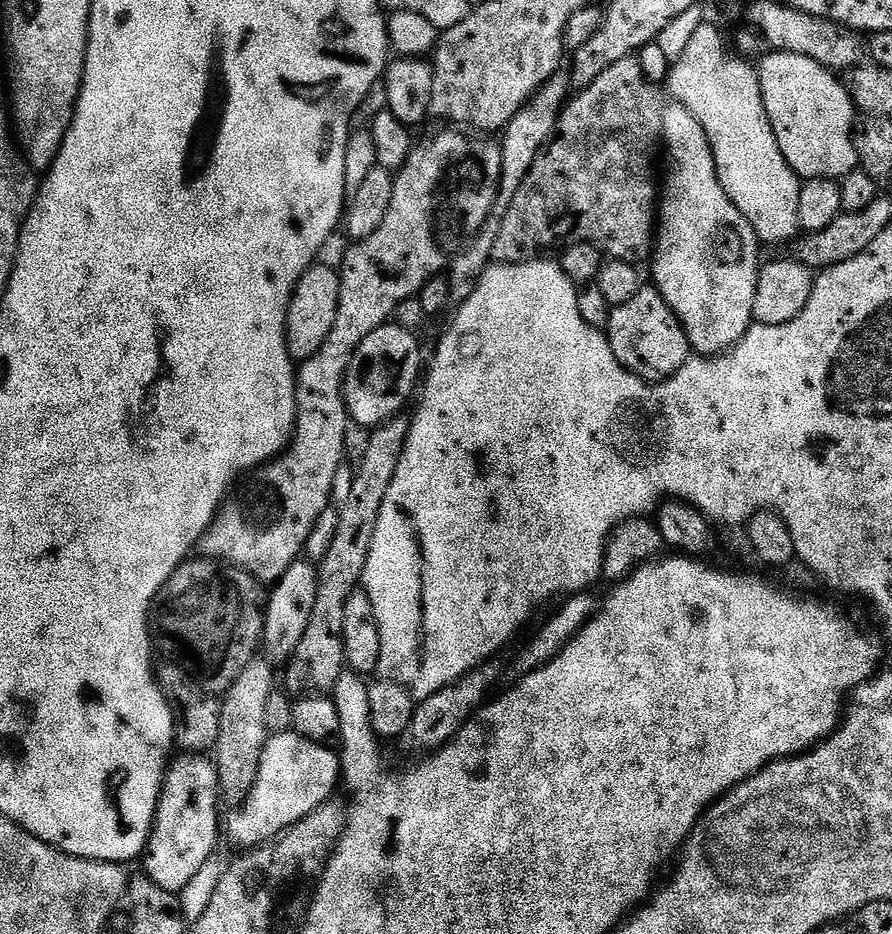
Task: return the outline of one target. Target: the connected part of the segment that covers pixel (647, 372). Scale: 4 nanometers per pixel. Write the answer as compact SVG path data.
M655 286L641 287L640 292L634 294L634 298L630 298L630 302L615 305L611 312L612 317L608 320L608 328L606 327L610 350L614 350L614 358L618 358L620 365L635 376L641 376L643 380L649 382L668 380L673 374L680 372L684 364L689 363L690 349L684 328Z

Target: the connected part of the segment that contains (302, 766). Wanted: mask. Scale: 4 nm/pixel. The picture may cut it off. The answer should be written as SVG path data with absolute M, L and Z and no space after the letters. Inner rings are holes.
M289 730L287 732L274 732L269 735L269 738L264 743L264 749L260 752L260 765L256 770L256 783L252 785L252 788L249 789L248 795L243 797L242 805L237 812L227 813L226 816L226 836L229 836L230 839L233 840L234 843L237 844L238 847L244 848L240 850L255 850L273 840L276 839L277 836L283 836L288 829L292 828L296 825L300 820L305 820L307 816L314 810L318 810L324 804L329 803L333 799L332 791L335 790L336 784L341 783L342 773L340 770L340 757L337 755L335 751L331 752L331 747L325 746L324 744L315 744L313 740L308 740L305 736L298 735L294 730Z

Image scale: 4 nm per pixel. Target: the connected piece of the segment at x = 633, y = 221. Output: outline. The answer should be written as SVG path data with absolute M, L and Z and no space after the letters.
M635 55L622 58L620 62L615 62L614 65L602 71L602 74L599 74L598 78L590 82L587 88L579 89L575 93L577 96L572 101L569 99L563 105L562 111L559 113L556 121L556 127L552 130L551 138L548 139L548 143L545 144L542 151L538 154L538 158L534 158L534 166L530 166L530 174L526 174L522 186L518 190L518 194L507 207L506 212L508 214L502 218L500 235L496 237L494 250L492 251L493 261L502 264L511 264L522 260L530 260L539 253L536 252L539 248L557 248L557 250L563 250L571 248L572 245L578 243L592 243L597 248L608 253L611 257L629 262L641 262L640 260L644 259L644 261L647 261L653 255L654 237L658 232L656 151L658 153L661 151L662 141L664 139L664 110L666 101L660 97L659 90L648 81L648 76L649 73L642 67L639 59Z

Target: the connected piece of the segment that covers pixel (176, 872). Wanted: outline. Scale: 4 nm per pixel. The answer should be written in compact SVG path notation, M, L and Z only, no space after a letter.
M180 754L169 763L164 774L164 786L160 790L160 801L156 807L156 820L152 823L152 835L148 837L146 855L143 857L143 871L162 890L173 894L180 891L199 874L204 863L216 848L216 839L222 836L222 812L216 809L216 792L221 791L220 773L216 765L204 754Z

